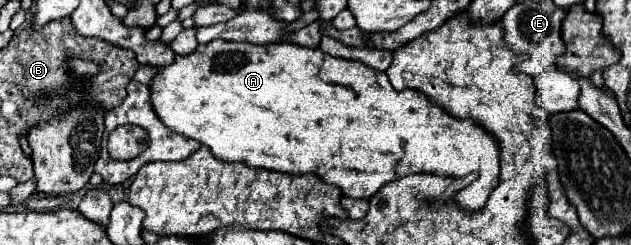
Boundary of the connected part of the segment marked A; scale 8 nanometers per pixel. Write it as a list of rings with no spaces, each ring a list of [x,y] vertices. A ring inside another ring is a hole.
[[[215,39],[207,45],[199,45],[195,53],[187,57],[175,57],[175,63],[169,67],[161,67],[157,77],[151,83],[151,97],[153,97],[153,109],[157,117],[163,121],[165,127],[169,127],[173,133],[185,135],[189,139],[195,139],[211,149],[215,159],[225,161],[225,163],[245,163],[247,167],[261,167],[269,171],[279,171],[279,173],[313,173],[321,181],[337,185],[341,189],[341,195],[353,197],[353,199],[371,199],[383,185],[397,181],[405,175],[411,173],[433,173],[441,177],[465,177],[469,173],[477,173],[477,179],[457,191],[453,195],[453,201],[467,211],[481,211],[491,195],[491,191],[497,187],[497,141],[493,139],[491,133],[487,133],[481,125],[477,125],[471,119],[457,119],[449,115],[445,109],[439,105],[431,103],[427,95],[415,91],[415,89],[405,89],[405,91],[395,91],[383,71],[375,71],[361,61],[349,61],[349,59],[337,59],[321,49],[307,49],[299,47],[293,43],[269,43],[269,45],[253,45],[253,43],[231,43],[225,39]]]

